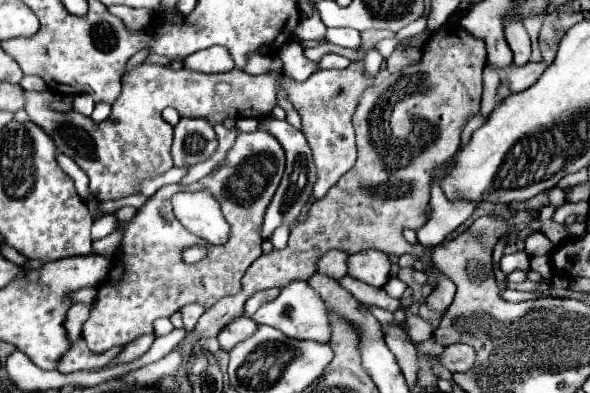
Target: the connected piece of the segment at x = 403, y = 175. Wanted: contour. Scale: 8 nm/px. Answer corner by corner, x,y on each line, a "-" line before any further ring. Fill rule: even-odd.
448,21
446,25
442,25
442,29
430,35
420,63
410,65
390,75
380,85
368,87
358,99
358,107
352,117
352,123
356,129
356,145
358,145
356,165
328,191
324,199
318,199
312,203
306,221
296,223
292,227
288,247
280,251
274,249
272,253
258,257
258,261
254,261
254,265
250,265
242,277
242,291
234,297
224,297
222,301
218,301
218,305
206,309
206,313
200,317
192,333
198,339
216,337
228,323
244,315
244,303
254,293
262,289
272,289
278,285
288,285
290,281
308,281
308,277
312,277
312,273
318,269
316,267
318,259
330,249
340,249
346,253
378,249
382,253
396,255
396,257
410,253
422,259
426,251
424,245
420,245
419,242
414,245
408,243
402,237
402,229
408,227
416,231
426,223
424,207
430,201
432,173
438,165
454,157
454,153
460,149
460,133
466,121
474,117
474,113
480,111
484,63
486,63
484,41
480,37
466,33
466,29
462,29
460,23
-
384,109
392,109
386,123
384,123

